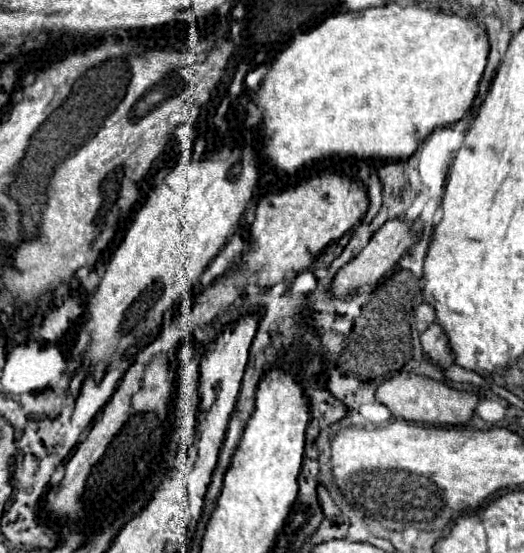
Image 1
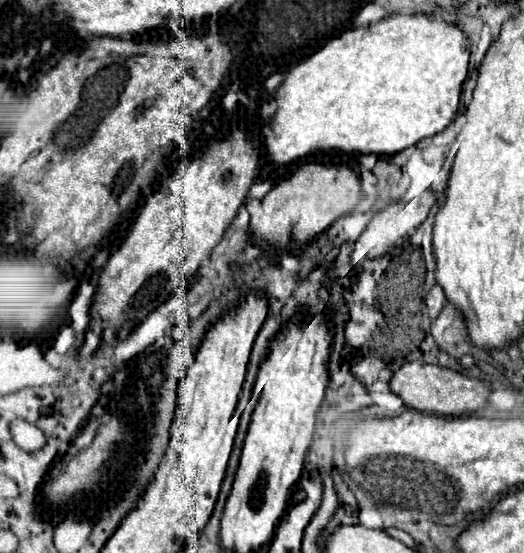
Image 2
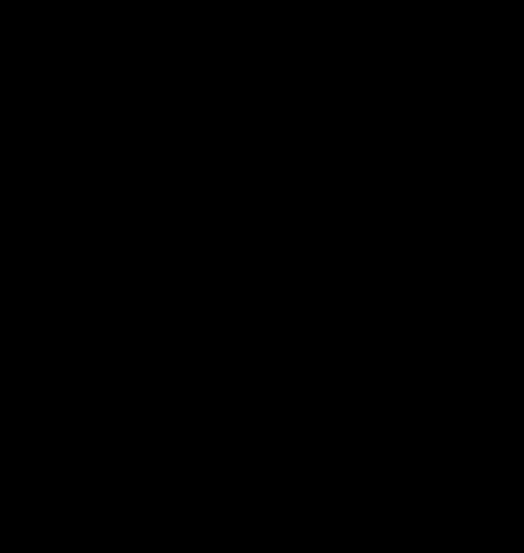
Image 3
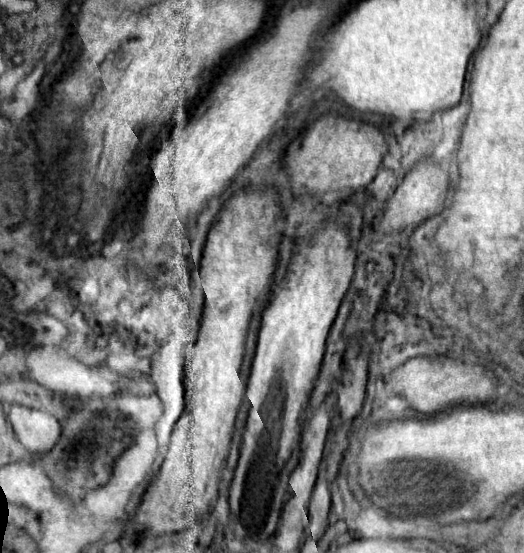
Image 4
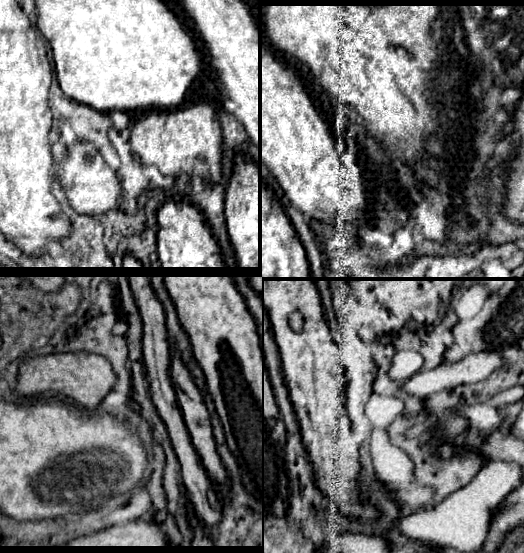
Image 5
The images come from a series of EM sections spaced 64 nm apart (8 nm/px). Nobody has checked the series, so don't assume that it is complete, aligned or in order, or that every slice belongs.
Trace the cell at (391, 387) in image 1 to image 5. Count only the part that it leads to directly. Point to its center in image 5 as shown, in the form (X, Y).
(85, 377)

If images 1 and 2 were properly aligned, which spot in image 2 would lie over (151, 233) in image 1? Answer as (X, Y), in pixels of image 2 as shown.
(149, 241)

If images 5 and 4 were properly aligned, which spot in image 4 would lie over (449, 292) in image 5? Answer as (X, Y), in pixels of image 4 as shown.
(79, 293)

